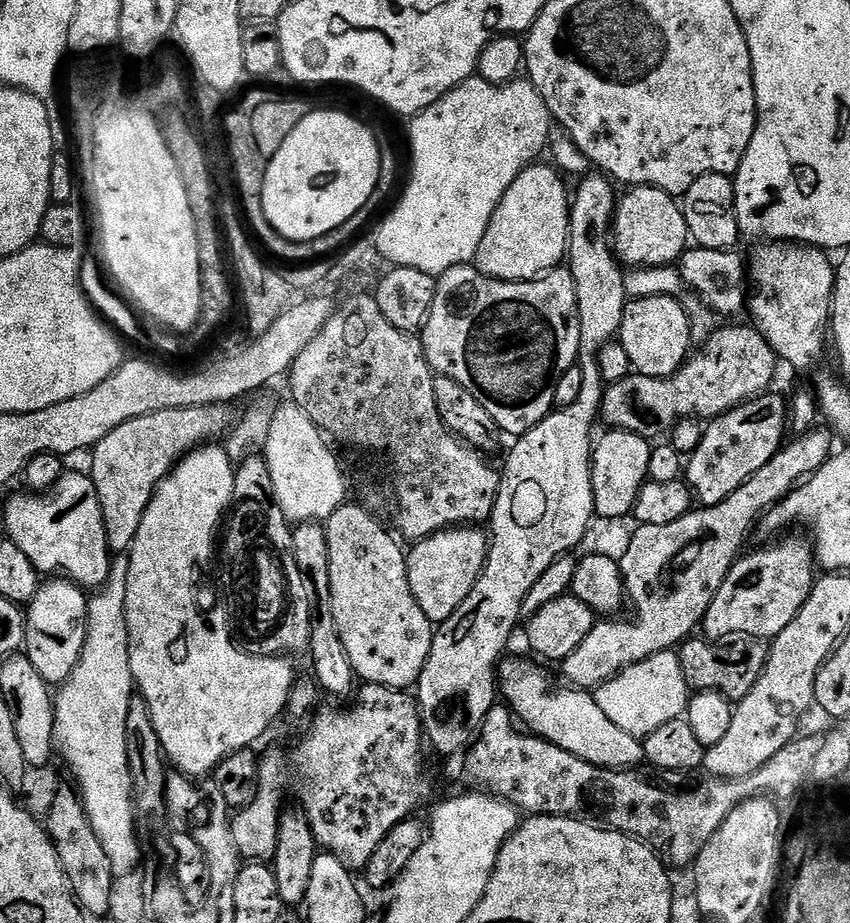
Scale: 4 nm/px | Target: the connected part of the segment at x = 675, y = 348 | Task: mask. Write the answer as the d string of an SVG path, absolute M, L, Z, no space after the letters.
M652 295L629 299L625 313L622 314L622 326L619 327L618 343L629 355L633 371L644 377L662 377L669 379L684 364L691 353L690 342L694 340L694 326L691 315L681 304L682 300L668 295Z

